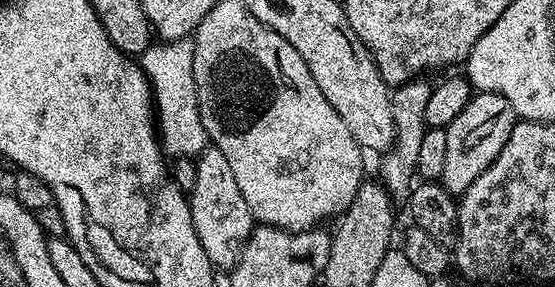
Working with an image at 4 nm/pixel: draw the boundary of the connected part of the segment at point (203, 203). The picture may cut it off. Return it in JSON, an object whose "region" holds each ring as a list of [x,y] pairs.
{"region":[[[213,146],[198,157],[199,165],[195,168],[195,181],[189,187],[193,226],[197,230],[197,238],[201,246],[205,246],[205,254],[209,254],[212,265],[219,270],[230,270],[239,261],[239,253],[251,237],[253,217],[249,205],[237,187],[233,178],[233,170],[229,166],[225,154]]]}

